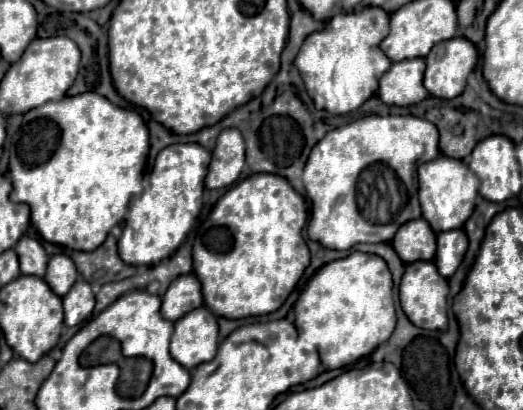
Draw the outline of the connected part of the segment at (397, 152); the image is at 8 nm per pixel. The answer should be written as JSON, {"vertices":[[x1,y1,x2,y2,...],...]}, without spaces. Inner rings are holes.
{"vertices":[[364,116,360,120,354,120,346,126,334,128,330,130,310,152,310,158,306,162,304,168,304,186,306,186,306,194,312,200,312,218,308,222,308,238,316,240,320,244,324,244,326,248,334,248,334,250,348,250,360,242,390,242,390,238,394,238,396,230,414,218,420,218,420,204,418,204,418,184,416,184,416,170,420,164,434,160,440,154,438,150,438,130,432,122,424,120,424,118,416,118,416,116],[374,162,382,162,386,166,390,166,394,170,394,174,400,178,402,186,408,192,408,202,406,206,396,214,396,220,390,224,372,224,366,218,362,218,358,204,356,204,356,178,358,174,374,164]]}

